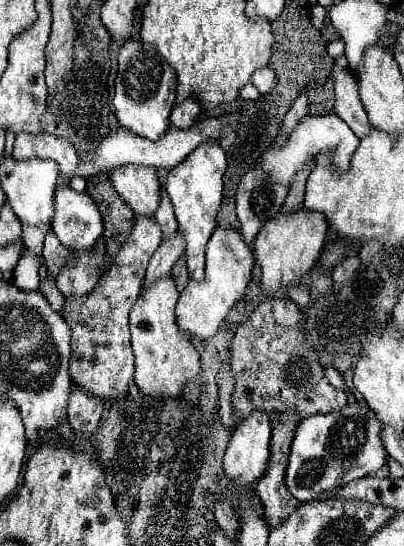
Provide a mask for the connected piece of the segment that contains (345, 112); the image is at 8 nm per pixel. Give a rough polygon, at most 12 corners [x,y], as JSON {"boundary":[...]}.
{"boundary":[[332,68],[334,112],[358,138],[372,126],[362,108],[356,78]]}

